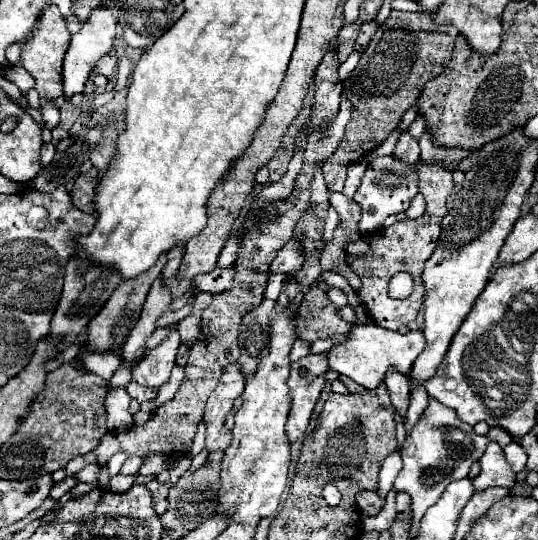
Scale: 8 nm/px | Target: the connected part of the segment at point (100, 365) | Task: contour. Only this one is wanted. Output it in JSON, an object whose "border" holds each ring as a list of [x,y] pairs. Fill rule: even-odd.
{"border":[[[92,353],[92,355],[84,355],[84,367],[90,371],[90,373],[96,373],[100,375],[102,379],[110,379],[112,377],[112,371],[114,371],[114,365],[118,365],[120,357],[118,353]]]}

